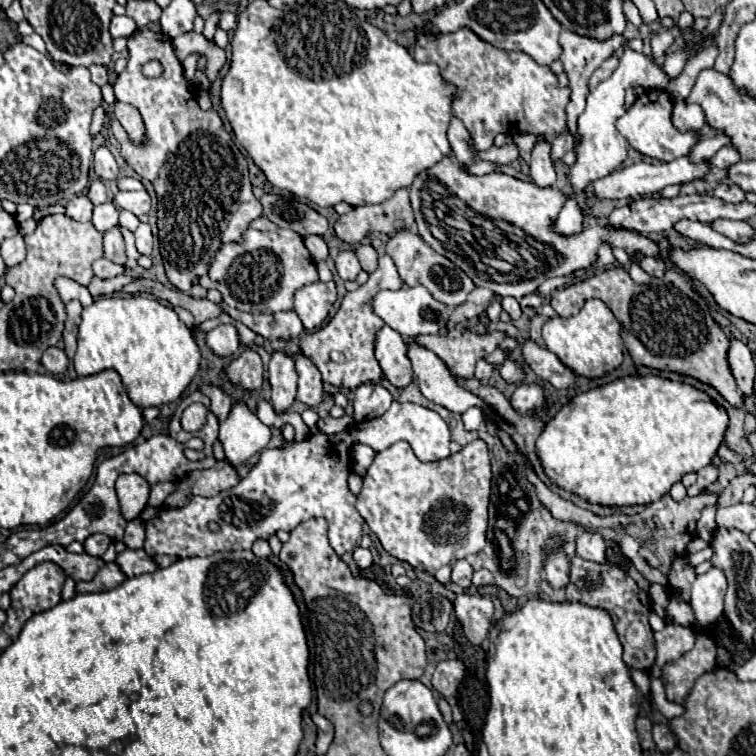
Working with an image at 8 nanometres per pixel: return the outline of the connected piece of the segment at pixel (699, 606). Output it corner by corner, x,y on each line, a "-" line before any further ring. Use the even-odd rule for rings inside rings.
712,568
706,574
700,574
690,590
690,606
694,610
696,632
704,632
714,624
724,612
724,594
726,594
726,576
722,570

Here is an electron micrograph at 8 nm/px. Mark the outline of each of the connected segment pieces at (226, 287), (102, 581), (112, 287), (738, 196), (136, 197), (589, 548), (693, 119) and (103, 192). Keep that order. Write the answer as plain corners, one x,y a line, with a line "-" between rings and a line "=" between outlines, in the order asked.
246,230
242,236
242,242
228,242
220,248
216,254
214,262
210,264
208,270
210,278
216,280
216,290
222,294
222,300
238,310
252,312
252,314
262,314
262,312
280,312
280,310
290,310
292,308
292,298
294,292
300,286
318,282
318,272
316,264
304,246
304,240
300,234
294,230
270,230
270,232
258,232
258,230
=
110,562
110,564
104,564
98,570
94,580
90,580
90,582
76,582
76,592
78,594
84,594
84,592
104,592
104,590
116,588
124,580
126,580
126,576
120,572
120,568
114,562
=
126,274
116,276
114,280
112,280
112,278
110,278
110,280
104,280
104,278
96,278
96,276
94,276
92,282
88,284
88,290
90,290
90,294
92,294
94,298
100,298
100,296
112,296
112,294
118,292
122,286
136,280
138,279
132,278
132,276
=
718,184
714,188
714,196
722,198
726,202
744,202
746,200
746,192
736,184
=
142,190
142,192
118,192
114,198
122,208
130,210
136,216
148,214
148,210
150,210
150,196
146,190
=
584,532
576,538
576,554
590,562
606,562
606,540
600,534
=
686,100
674,104
672,120
676,122
678,130
700,130
706,124
704,110
698,104
688,104
=
94,180
94,182
90,184
90,188
88,188
88,196
90,196
90,200
92,200
94,204
102,204
102,202
106,202
106,200
110,198
106,186
104,186
100,180

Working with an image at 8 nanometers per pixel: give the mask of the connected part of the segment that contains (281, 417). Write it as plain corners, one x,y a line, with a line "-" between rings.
260,400
260,402
258,402
258,412
256,412
256,416
258,416
264,424
276,424
278,428
284,426
284,424
288,424
288,422
286,422
286,414
284,414
284,412
278,414
266,400

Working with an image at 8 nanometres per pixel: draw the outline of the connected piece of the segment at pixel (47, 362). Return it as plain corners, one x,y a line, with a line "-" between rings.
48,348
42,356
42,366
50,374
64,374
68,370
68,364
70,364
70,360
68,360
66,352
60,348

